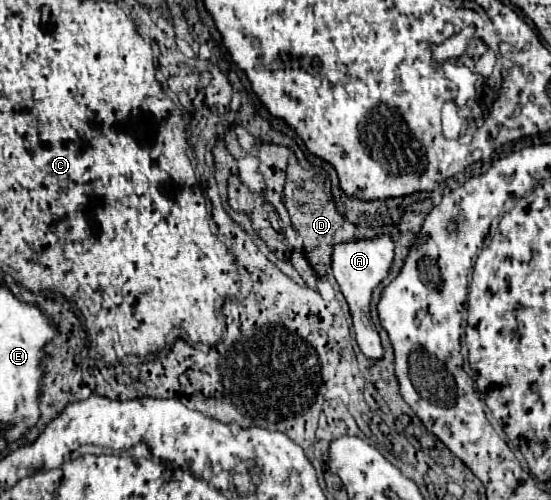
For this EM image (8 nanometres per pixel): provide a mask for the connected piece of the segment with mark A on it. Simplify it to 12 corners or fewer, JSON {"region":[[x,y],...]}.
{"region":[[391,235],[337,243],[331,263],[357,345],[381,359],[369,317],[373,289],[391,267]]}

